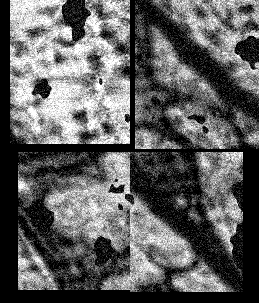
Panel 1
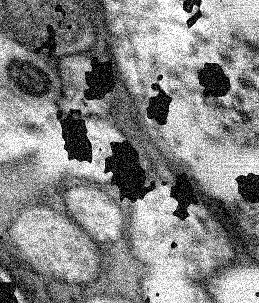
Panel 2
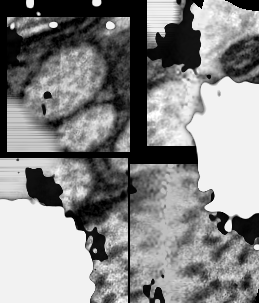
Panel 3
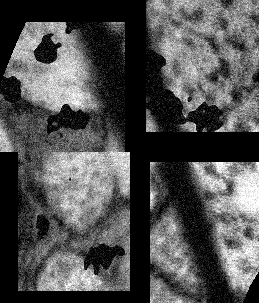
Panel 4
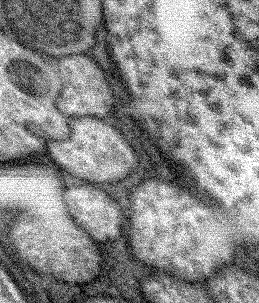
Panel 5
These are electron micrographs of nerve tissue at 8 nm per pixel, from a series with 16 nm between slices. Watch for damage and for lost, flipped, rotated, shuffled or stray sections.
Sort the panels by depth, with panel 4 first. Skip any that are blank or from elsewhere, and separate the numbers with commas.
4, 2, 3, 5, 1

